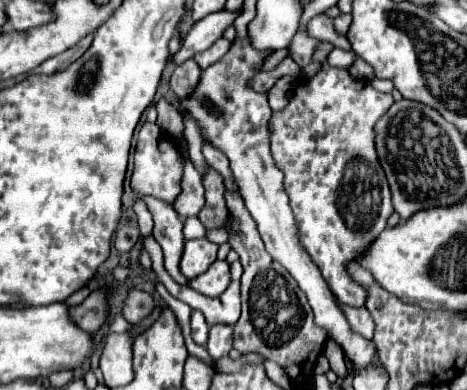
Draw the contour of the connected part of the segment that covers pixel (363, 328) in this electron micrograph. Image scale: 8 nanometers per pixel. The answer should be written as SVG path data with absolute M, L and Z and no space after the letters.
M339 304L339 306L341 306L341 310L343 310L343 314L347 316L351 328L353 328L357 334L365 336L367 340L371 340L371 338L373 338L373 328L375 328L375 324L373 324L373 318L369 316L369 310L367 310L365 306L363 306L363 308L351 308L351 306L343 306L343 304Z

